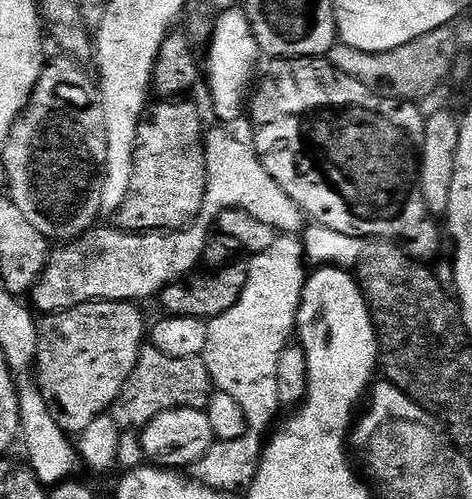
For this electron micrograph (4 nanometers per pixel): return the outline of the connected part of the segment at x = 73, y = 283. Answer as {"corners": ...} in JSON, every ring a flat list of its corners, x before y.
{"corners":[[218,128,222,130,214,130,209,131,206,134,206,167,208,168,208,180,206,181,206,195,204,196,204,204,202,205,201,212,198,213,197,218,194,219,193,222,190,223,189,226,175,230,173,232,123,232,121,229,113,228,114,230,98,230,99,228,91,228,86,231,85,234,82,235,81,238,76,238,72,242,67,242,65,244,59,245,57,249,53,251,50,255,50,259,46,262,46,267,44,268,44,272,40,276,40,280,35,284,34,289,32,291,32,299,34,298,34,302,32,301,32,306,35,311,39,315,45,316,48,314,58,314,62,310,67,310,68,308,76,308,80,304,84,304,85,302,132,302,137,303,139,301,138,298,150,298,153,296,161,295,163,288,165,286,170,286,173,282,177,282,189,275,191,271,195,269,194,265,199,265,202,262,202,253,204,252,204,248,206,247,206,240,208,235,211,233,212,227,217,223,218,217,222,215,225,210,244,210,251,214,252,216,256,216,258,220,263,222,264,224,268,224,272,227,275,232,281,232,286,236,294,236,299,232,298,229,301,228,302,222,304,223,304,215,302,210,298,207,298,205,291,200,288,195,284,192,284,188,280,188,280,184,276,184,276,180,272,180,272,176,270,173,264,168,264,164,262,163,261,158,258,157,253,145,241,142,240,139,237,138,234,134,229,134,229,129,226,128]]}

